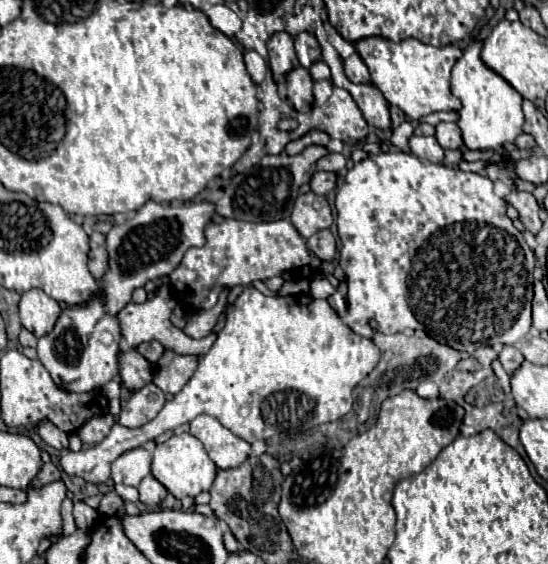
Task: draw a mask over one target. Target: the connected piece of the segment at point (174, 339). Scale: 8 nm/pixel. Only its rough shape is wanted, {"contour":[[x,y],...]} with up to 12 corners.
{"contour":[[165,286],[119,312],[129,348],[157,340],[177,354],[207,354],[217,336],[189,338],[169,320]]}

